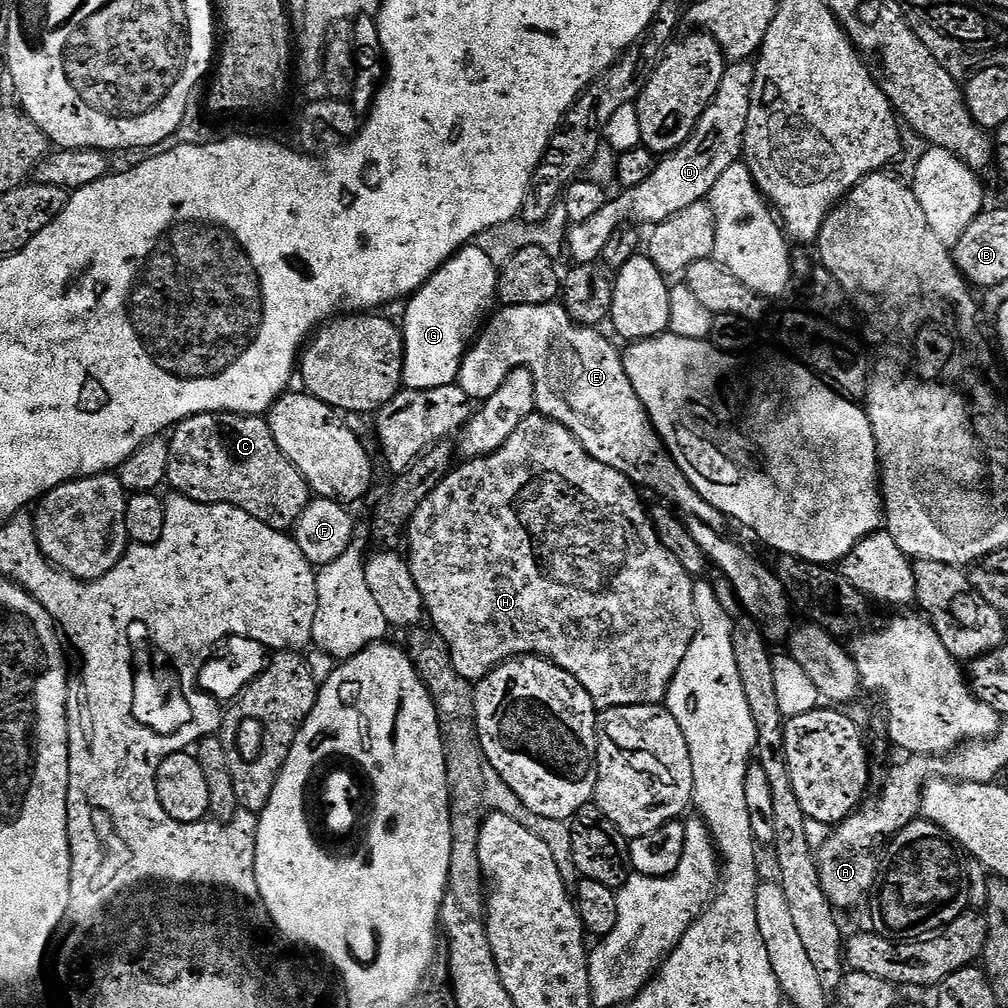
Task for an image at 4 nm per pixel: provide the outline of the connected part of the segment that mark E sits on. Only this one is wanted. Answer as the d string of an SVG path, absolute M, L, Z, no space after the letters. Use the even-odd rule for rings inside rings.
M560 302L538 306L509 304L499 310L500 313L497 311L483 325L482 331L464 355L458 383L469 400L473 402L487 400L502 386L513 368L528 368L534 378L535 411L541 416L566 426L566 430L570 430L570 434L578 438L580 445L595 460L618 470L641 489L649 488L650 491L665 496L670 503L677 504L672 506L679 509L685 517L700 520L714 529L719 529L720 523L725 523L726 517L714 506L710 506L710 502L700 497L698 490L694 490L692 483L684 477L682 470L674 462L674 458L664 445L664 440L656 433L656 427L652 425L652 420L642 406L634 386L630 386L630 378L624 369L621 349L619 347L616 349L600 333L599 327L576 323Z

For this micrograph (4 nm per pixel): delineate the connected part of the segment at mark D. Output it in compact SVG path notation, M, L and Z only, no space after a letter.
M747 60L729 63L724 69L718 94L714 94L714 98L708 103L688 141L681 148L676 148L663 158L657 159L646 182L638 182L638 186L623 189L619 193L621 196L617 200L616 197L609 199L608 204L598 210L598 214L569 227L566 252L567 255L573 256L571 259L575 263L597 263L601 259L606 242L610 241L610 234L614 233L619 224L661 224L666 218L678 214L678 210L686 210L686 206L701 203L711 193L714 182L722 178L722 173L731 164L741 159L755 73L755 63Z

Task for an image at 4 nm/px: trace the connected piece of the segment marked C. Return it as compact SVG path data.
M207 412L206 414L191 416L171 429L168 445L170 446L170 462L168 463L167 483L172 484L171 491L173 493L188 496L199 504L229 504L235 508L241 508L246 510L246 514L258 518L258 522L270 526L275 532L287 533L289 530L295 529L298 518L306 510L310 499L310 489L306 478L302 478L302 474L293 466L290 458L286 458L286 454L282 454L282 450L278 450L278 442L274 442L274 434L263 415L243 416L237 412Z

